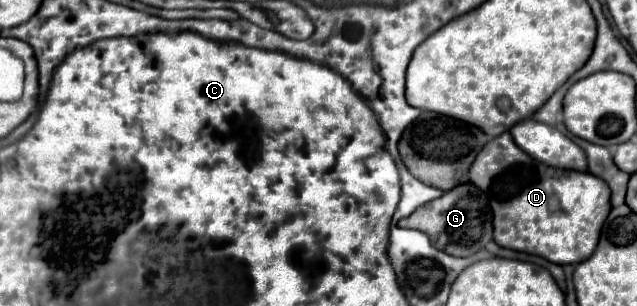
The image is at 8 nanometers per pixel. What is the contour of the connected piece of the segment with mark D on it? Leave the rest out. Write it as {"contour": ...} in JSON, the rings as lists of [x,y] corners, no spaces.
{"contour":[[[506,131],[484,145],[468,169],[468,183],[490,195],[494,213],[494,241],[500,247],[544,257],[558,265],[588,259],[610,211],[608,185],[588,173],[548,167],[524,153]]]}

